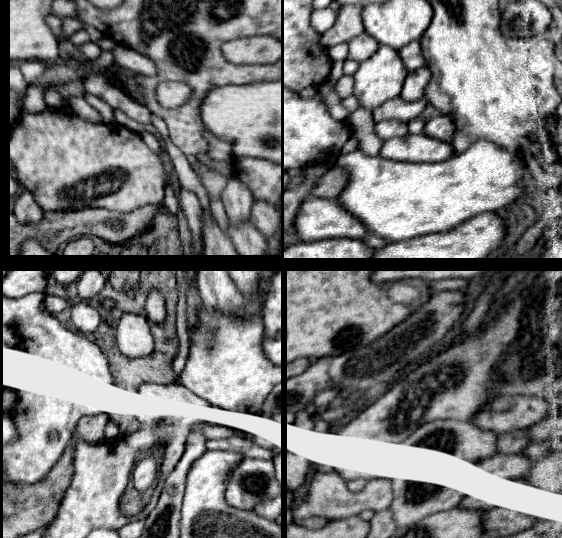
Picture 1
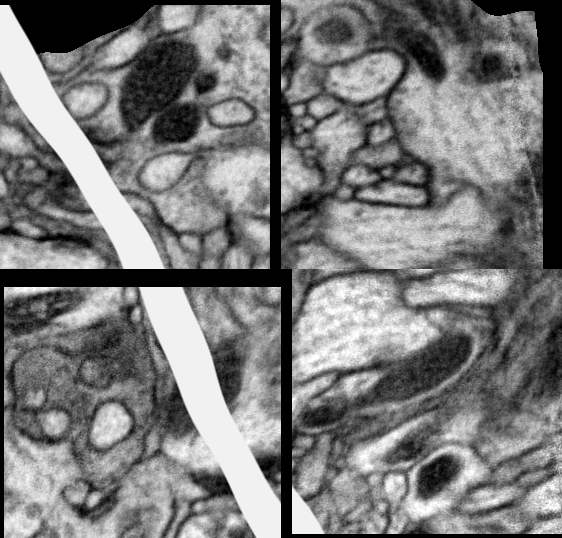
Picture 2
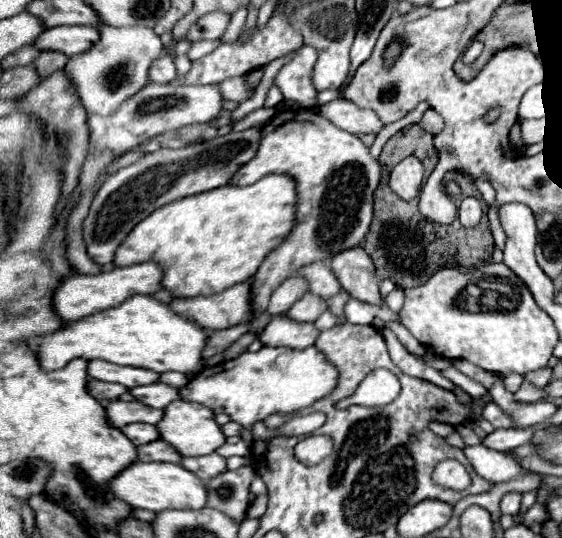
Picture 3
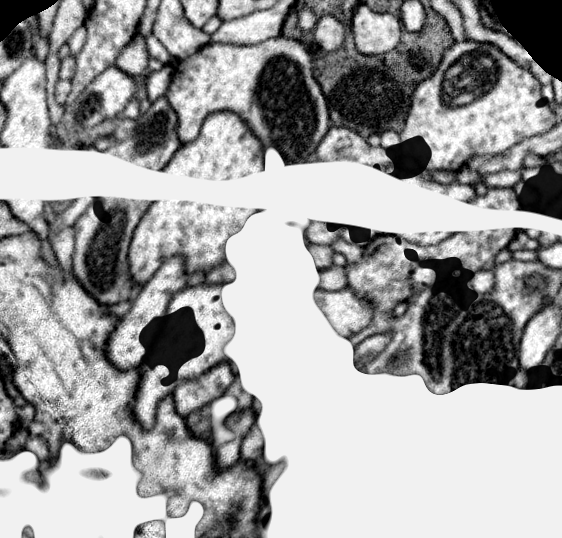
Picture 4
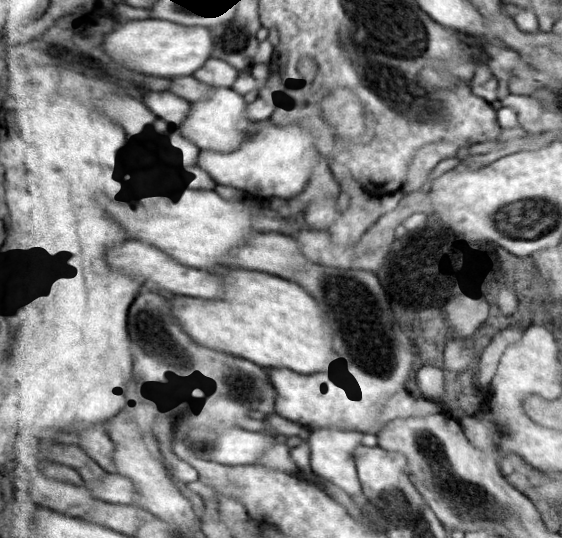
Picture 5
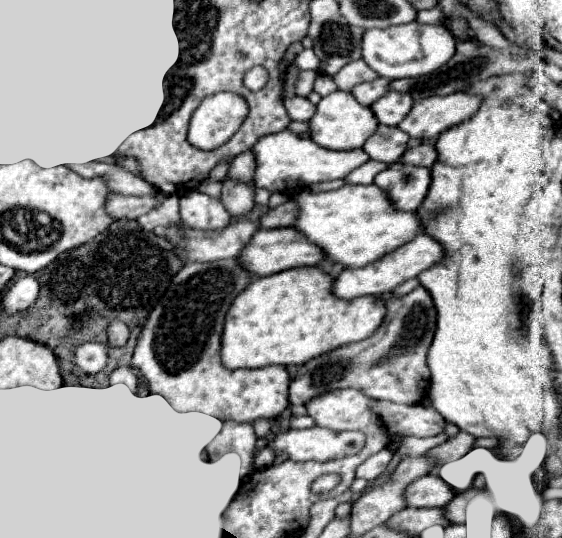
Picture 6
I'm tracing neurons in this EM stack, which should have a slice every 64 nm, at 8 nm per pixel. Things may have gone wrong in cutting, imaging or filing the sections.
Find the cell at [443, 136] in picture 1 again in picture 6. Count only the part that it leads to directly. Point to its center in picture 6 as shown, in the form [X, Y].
[423, 155]

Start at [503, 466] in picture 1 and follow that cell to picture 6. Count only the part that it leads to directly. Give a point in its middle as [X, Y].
[428, 491]

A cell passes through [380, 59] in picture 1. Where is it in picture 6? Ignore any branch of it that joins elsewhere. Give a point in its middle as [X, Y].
[340, 123]

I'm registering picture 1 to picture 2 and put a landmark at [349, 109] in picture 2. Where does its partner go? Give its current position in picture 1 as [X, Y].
[388, 52]

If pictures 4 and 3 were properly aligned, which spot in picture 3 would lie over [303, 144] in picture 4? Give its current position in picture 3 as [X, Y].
[331, 249]

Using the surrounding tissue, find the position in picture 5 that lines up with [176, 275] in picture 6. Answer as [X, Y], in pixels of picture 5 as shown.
[379, 279]

